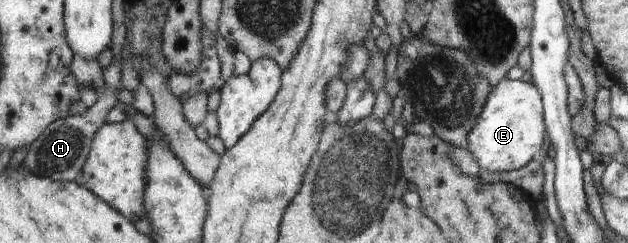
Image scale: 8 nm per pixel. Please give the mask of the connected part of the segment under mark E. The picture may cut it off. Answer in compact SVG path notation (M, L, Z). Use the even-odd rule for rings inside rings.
M509 79L496 84L487 97L482 113L467 135L468 150L479 168L489 172L519 170L531 162L535 152L545 140L543 109L538 88L533 83L515 82Z

